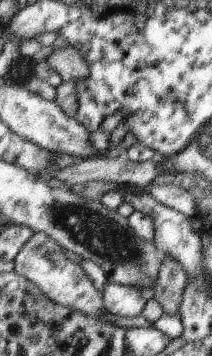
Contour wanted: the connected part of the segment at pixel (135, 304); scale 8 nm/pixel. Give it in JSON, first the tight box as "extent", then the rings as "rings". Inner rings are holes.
{"extent":[102,282,146,318],"rings":[[[106,282],[102,288],[104,309],[112,316],[134,318],[140,315],[146,301],[146,296],[133,286]]]}

